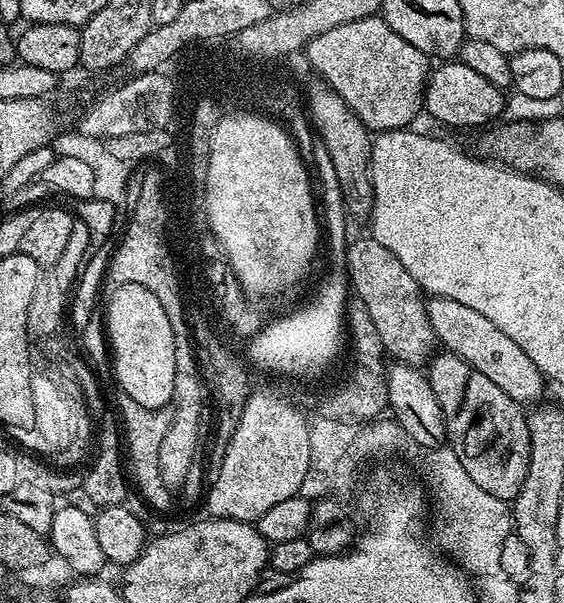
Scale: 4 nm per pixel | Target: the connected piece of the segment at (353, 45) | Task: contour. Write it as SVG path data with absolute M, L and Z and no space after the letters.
M383 16L358 19L354 23L342 23L309 41L306 54L310 65L322 78L324 84L329 85L356 112L360 122L369 131L402 129L411 126L413 124L411 121L424 109L424 88L428 85L430 72L429 54L418 51L414 43L406 43L402 35L395 33L385 23Z

